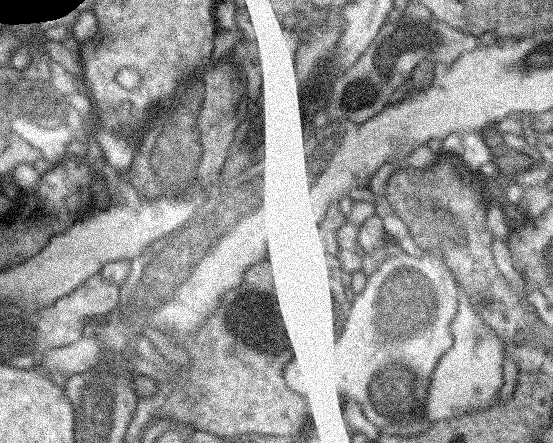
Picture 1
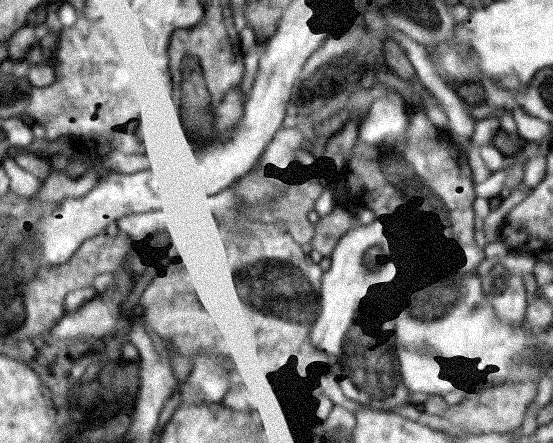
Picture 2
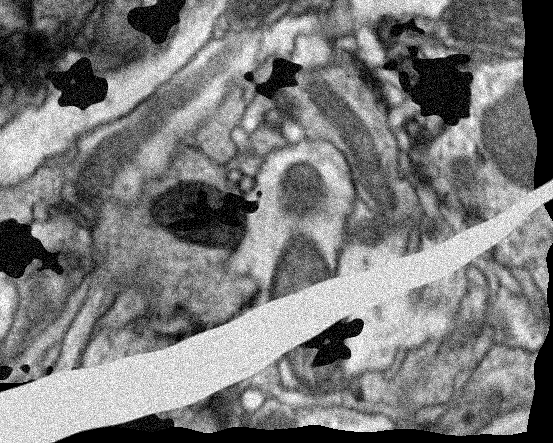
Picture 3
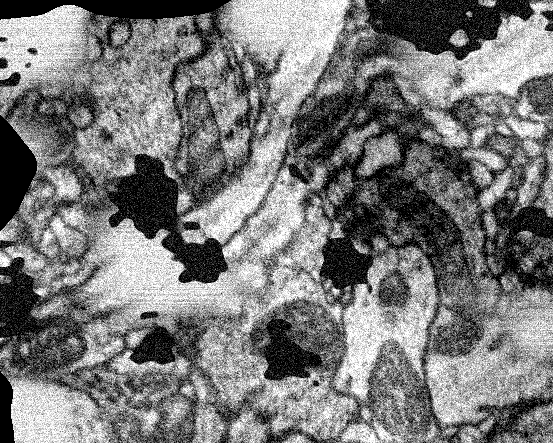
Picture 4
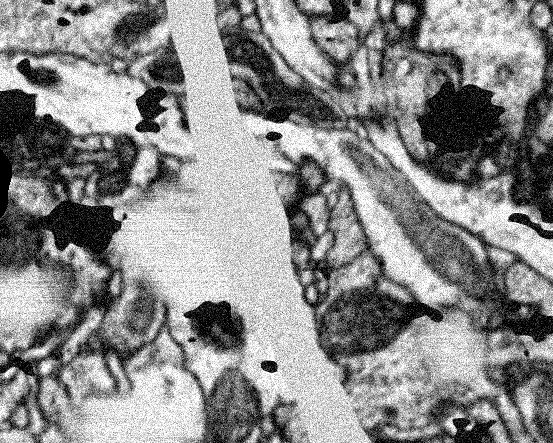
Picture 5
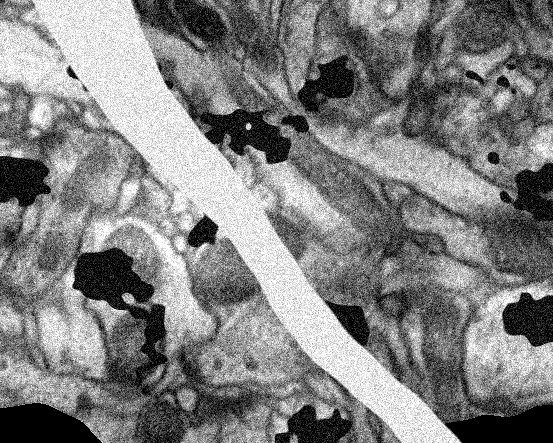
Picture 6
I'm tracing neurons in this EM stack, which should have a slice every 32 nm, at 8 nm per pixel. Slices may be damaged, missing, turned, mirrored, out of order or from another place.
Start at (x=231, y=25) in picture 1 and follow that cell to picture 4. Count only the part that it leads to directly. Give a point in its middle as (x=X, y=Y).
(x=205, y=19)

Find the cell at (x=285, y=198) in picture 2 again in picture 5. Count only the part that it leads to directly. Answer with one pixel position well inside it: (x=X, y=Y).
(x=347, y=245)

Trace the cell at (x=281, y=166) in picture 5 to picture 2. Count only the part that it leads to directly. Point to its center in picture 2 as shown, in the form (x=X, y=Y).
(x=389, y=114)

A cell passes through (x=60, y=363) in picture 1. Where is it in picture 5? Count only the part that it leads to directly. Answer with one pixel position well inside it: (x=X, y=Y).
(x=510, y=344)

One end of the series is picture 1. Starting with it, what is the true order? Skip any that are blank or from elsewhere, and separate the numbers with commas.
1, 6, 5, 3, 4, 2

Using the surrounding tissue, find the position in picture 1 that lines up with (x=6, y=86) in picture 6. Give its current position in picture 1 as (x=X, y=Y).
(x=501, y=117)

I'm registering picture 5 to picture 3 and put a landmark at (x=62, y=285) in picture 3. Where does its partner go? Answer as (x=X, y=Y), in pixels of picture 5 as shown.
(x=524, y=394)

